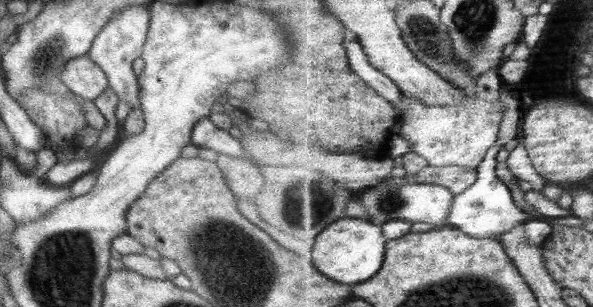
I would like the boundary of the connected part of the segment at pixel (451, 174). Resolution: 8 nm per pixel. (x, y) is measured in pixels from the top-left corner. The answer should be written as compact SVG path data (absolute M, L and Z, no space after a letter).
M429 166L419 175L415 176L416 182L421 184L436 184L447 187L453 194L463 194L467 188L478 181L479 174L475 168L463 166Z

